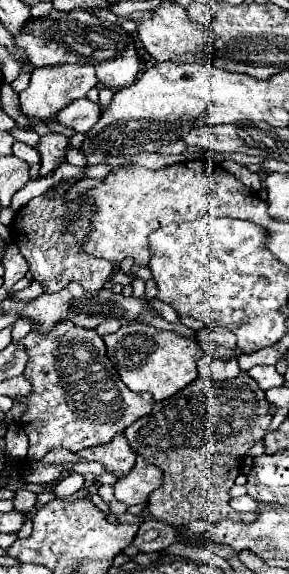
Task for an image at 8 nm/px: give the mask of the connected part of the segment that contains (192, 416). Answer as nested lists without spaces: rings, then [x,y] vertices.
[[[246,371],[224,381],[196,377],[182,391],[154,403],[148,415],[134,421],[124,431],[130,447],[164,473],[160,489],[148,499],[148,511],[158,521],[172,527],[184,527],[194,519],[208,521],[214,519],[214,515],[228,515],[244,523],[255,521],[265,505],[240,517],[228,505],[230,487],[238,477],[242,459],[260,439],[264,439],[270,421],[270,403],[264,389],[260,389]]]

